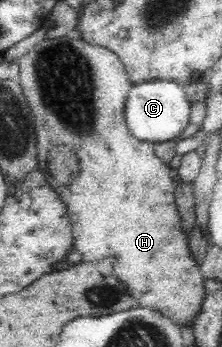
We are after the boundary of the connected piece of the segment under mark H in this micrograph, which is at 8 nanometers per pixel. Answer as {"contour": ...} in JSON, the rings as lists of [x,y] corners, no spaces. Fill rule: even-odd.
{"contour":[[[67,35],[43,39],[18,62],[17,79],[34,119],[39,168],[66,204],[74,249],[86,262],[116,256],[116,268],[120,268],[116,276],[124,280],[124,286],[136,298],[134,306],[156,309],[181,329],[193,326],[204,300],[205,276],[192,257],[188,236],[182,229],[175,204],[177,186],[170,175],[169,163],[155,155],[152,143],[136,139],[126,126],[124,108],[133,83],[123,62],[108,48]]]}

